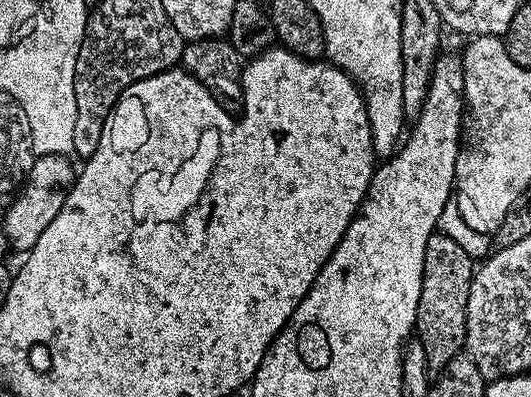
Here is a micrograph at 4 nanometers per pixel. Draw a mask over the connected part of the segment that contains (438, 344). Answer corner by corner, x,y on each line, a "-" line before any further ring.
436,232
425,244
425,268
421,280
421,300
417,304
414,337
425,348
425,360
432,371
442,372
449,360
464,353
467,340
467,305
473,277
473,259
457,240

